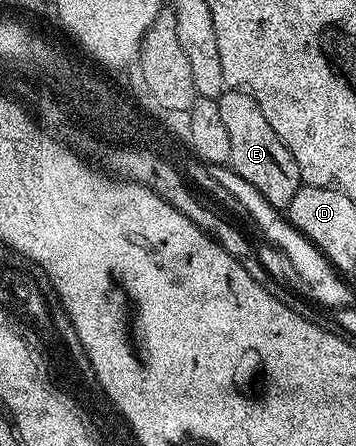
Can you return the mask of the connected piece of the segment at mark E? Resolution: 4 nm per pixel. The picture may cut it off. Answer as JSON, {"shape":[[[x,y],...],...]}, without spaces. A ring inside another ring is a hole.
{"shape":[[[228,89],[217,98],[221,107],[221,120],[225,131],[229,134],[229,166],[241,175],[250,186],[255,187],[279,210],[286,210],[287,205],[297,195],[300,187],[297,163],[291,152],[277,139],[277,131],[269,127],[261,107],[257,107],[257,99],[253,95],[245,95],[236,89]]]}

